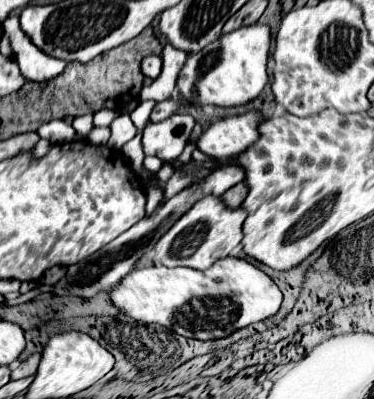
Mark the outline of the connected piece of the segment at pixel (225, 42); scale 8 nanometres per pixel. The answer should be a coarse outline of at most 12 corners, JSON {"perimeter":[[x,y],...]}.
{"perimeter":[[271,27],[193,53],[177,79],[193,105],[235,107],[269,81]]}

